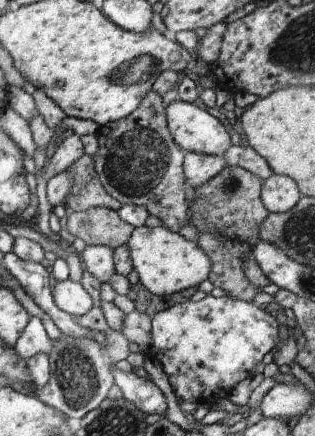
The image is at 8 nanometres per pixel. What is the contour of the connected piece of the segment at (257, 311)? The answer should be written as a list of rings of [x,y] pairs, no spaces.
[[[208,294],[199,301],[188,300],[175,304],[152,317],[151,349],[147,356],[161,364],[181,402],[196,400],[212,406],[227,398],[238,383],[251,379],[255,375],[253,369],[257,363],[276,345],[281,345],[279,326],[275,316],[269,315],[253,302]]]

